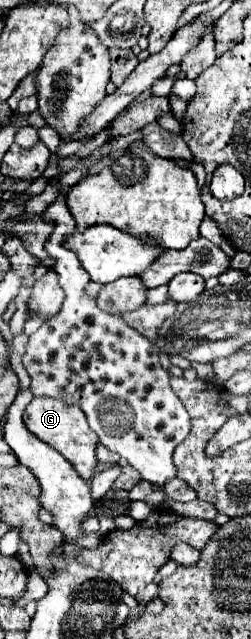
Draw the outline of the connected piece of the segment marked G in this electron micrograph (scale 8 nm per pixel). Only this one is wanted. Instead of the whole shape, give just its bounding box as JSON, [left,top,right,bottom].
[24,397,98,481]

